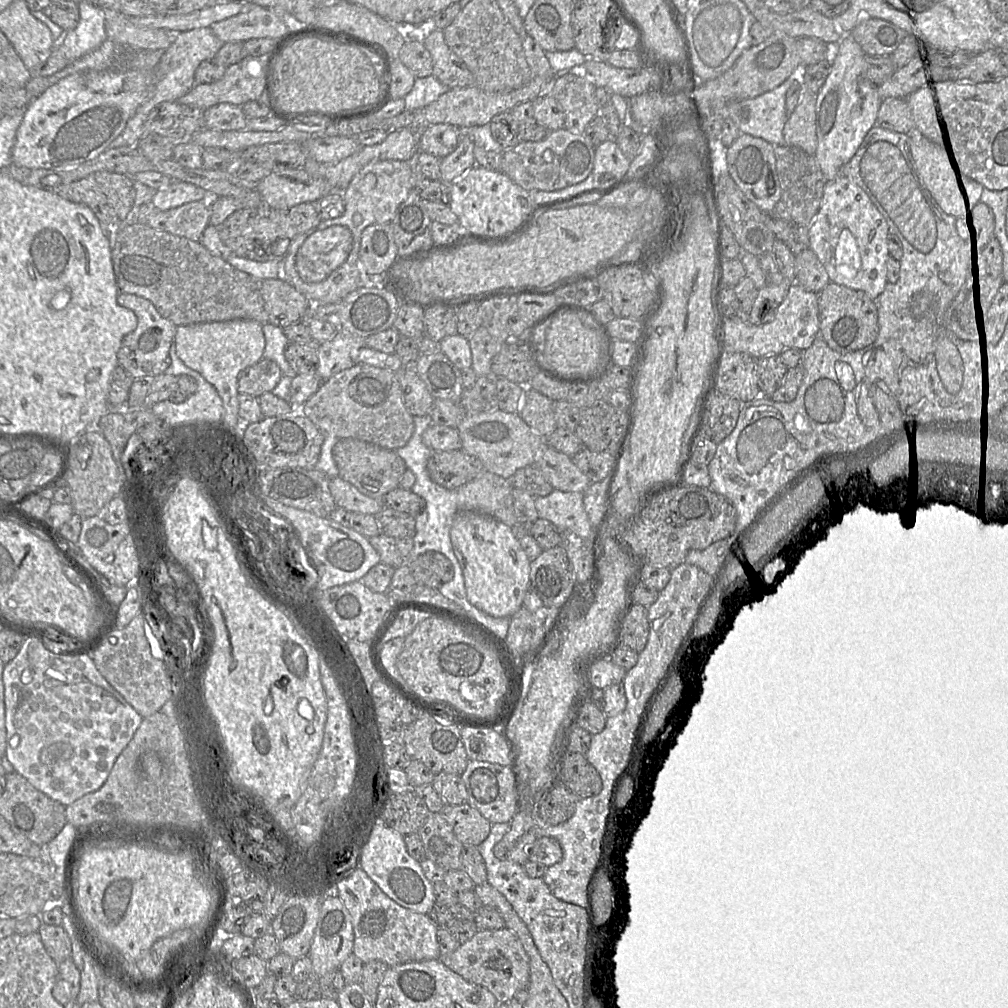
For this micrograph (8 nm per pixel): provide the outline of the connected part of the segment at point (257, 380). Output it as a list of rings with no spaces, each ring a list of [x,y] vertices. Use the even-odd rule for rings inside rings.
[[[262,358],[240,373],[237,385],[238,392],[259,397],[265,392],[271,392],[282,376],[279,366],[274,361]]]

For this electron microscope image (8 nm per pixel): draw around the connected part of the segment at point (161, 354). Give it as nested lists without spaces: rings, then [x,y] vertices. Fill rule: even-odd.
[[[119,293],[116,300],[118,305],[131,310],[137,318],[135,330],[122,339],[117,353],[118,364],[134,379],[163,374],[171,363],[169,349],[174,341],[177,326],[170,320],[163,318],[154,305],[143,297]]]

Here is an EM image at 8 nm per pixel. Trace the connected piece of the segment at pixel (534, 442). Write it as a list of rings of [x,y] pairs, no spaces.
[[[502,410],[466,413],[457,430],[462,441],[462,450],[479,459],[485,471],[507,480],[519,469],[535,466],[544,447],[544,438],[534,432],[518,413]]]

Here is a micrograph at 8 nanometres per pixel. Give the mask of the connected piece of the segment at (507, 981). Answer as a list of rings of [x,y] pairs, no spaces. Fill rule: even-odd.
[[[508,928],[478,930],[467,942],[454,952],[441,955],[439,960],[472,984],[490,991],[500,1005],[505,1005],[520,990],[527,989],[529,960],[518,937]]]

